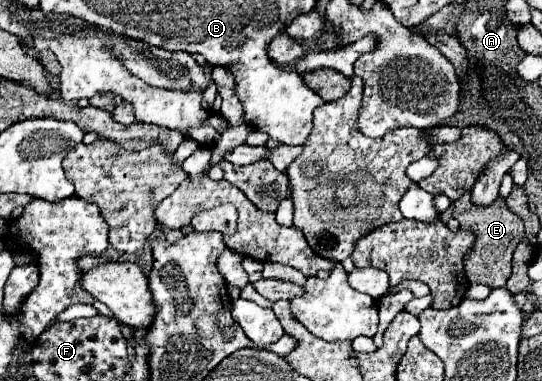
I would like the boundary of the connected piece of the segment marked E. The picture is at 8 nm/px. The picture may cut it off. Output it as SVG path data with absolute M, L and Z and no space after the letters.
M466 192L466 196L456 200L452 206L454 218L460 222L460 228L466 228L476 236L474 246L464 256L464 272L468 282L486 284L490 288L504 288L512 272L512 252L518 246L518 240L524 232L522 220L518 220L518 216L514 216L506 208L504 200L496 200L490 208L474 208L474 204L470 204L470 192Z

